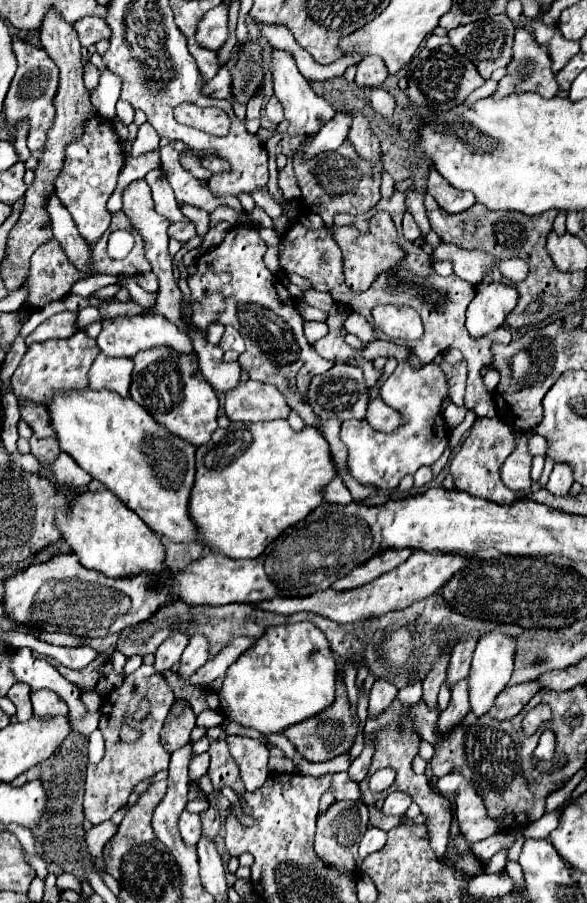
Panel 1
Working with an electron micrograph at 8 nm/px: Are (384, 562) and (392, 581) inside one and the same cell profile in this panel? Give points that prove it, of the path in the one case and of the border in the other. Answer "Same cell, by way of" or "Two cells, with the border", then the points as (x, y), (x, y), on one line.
Two cells, with the border (331, 587), (338, 592), (361, 588), (366, 584), (370, 584), (370, 582), (374, 582), (382, 574), (391, 572), (400, 564), (406, 562), (413, 553)

